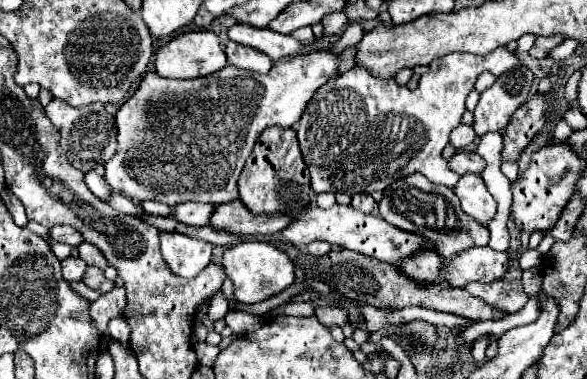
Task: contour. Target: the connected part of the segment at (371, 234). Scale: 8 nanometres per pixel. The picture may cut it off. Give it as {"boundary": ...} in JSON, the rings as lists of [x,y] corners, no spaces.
{"boundary":[[[338,203],[326,211],[312,205],[300,219],[296,219],[292,225],[284,229],[284,239],[296,247],[306,247],[310,241],[328,241],[330,245],[342,245],[350,251],[356,251],[356,253],[362,253],[362,255],[368,255],[372,259],[386,261],[386,263],[398,263],[402,261],[402,257],[408,257],[422,247],[430,247],[422,237],[414,233],[406,233],[386,223],[380,217],[358,213],[358,209],[350,205],[344,207]]]}

